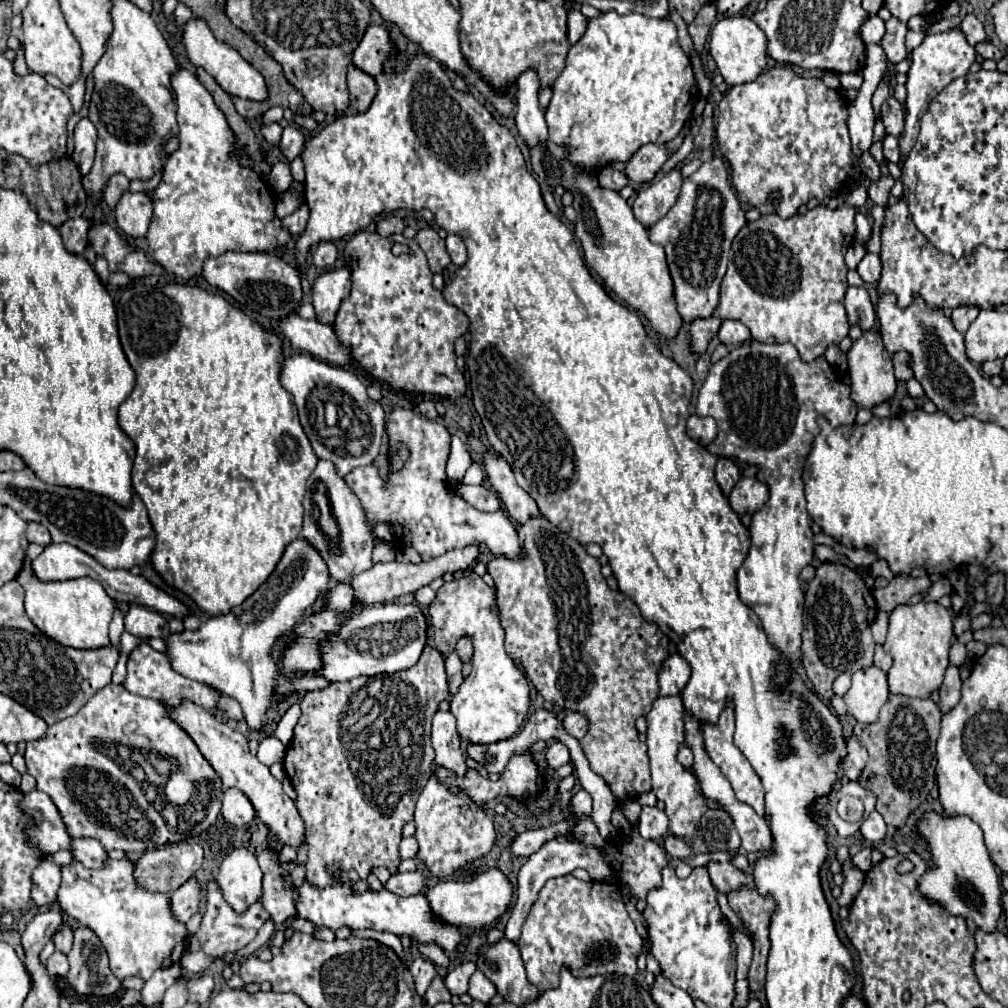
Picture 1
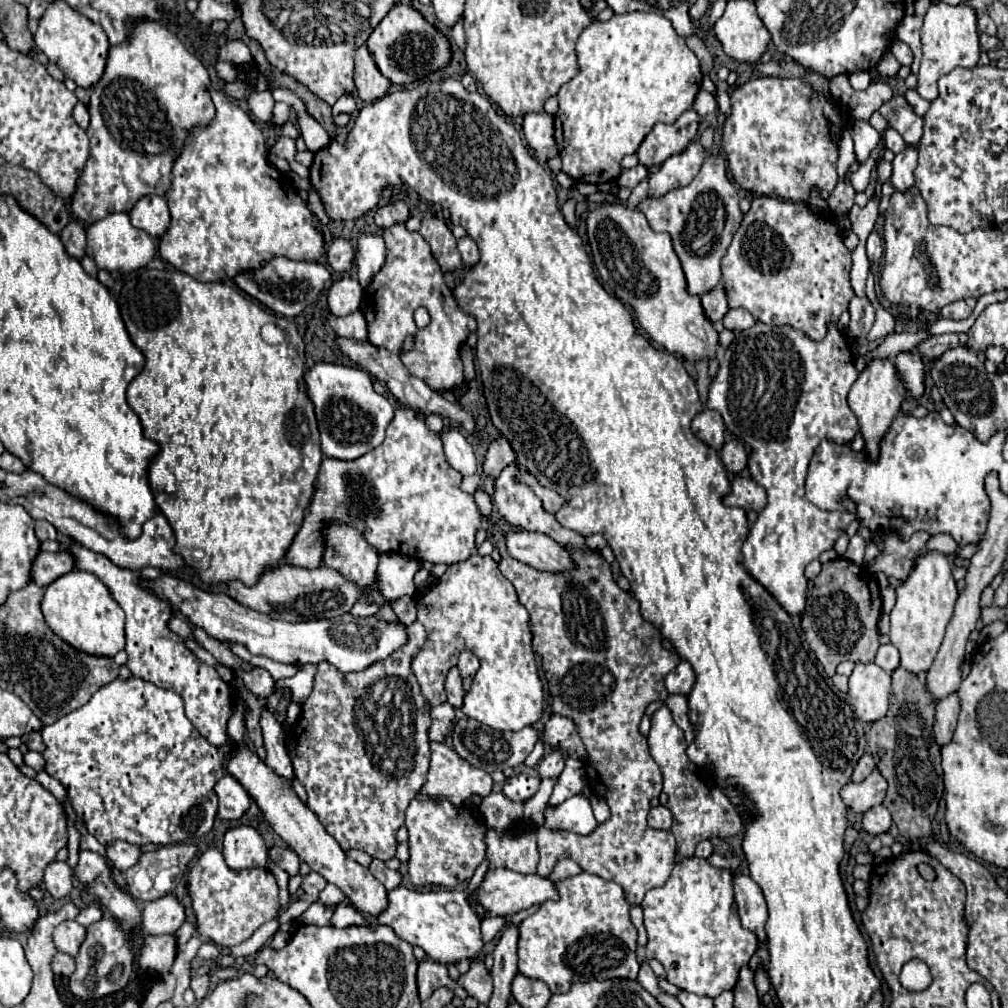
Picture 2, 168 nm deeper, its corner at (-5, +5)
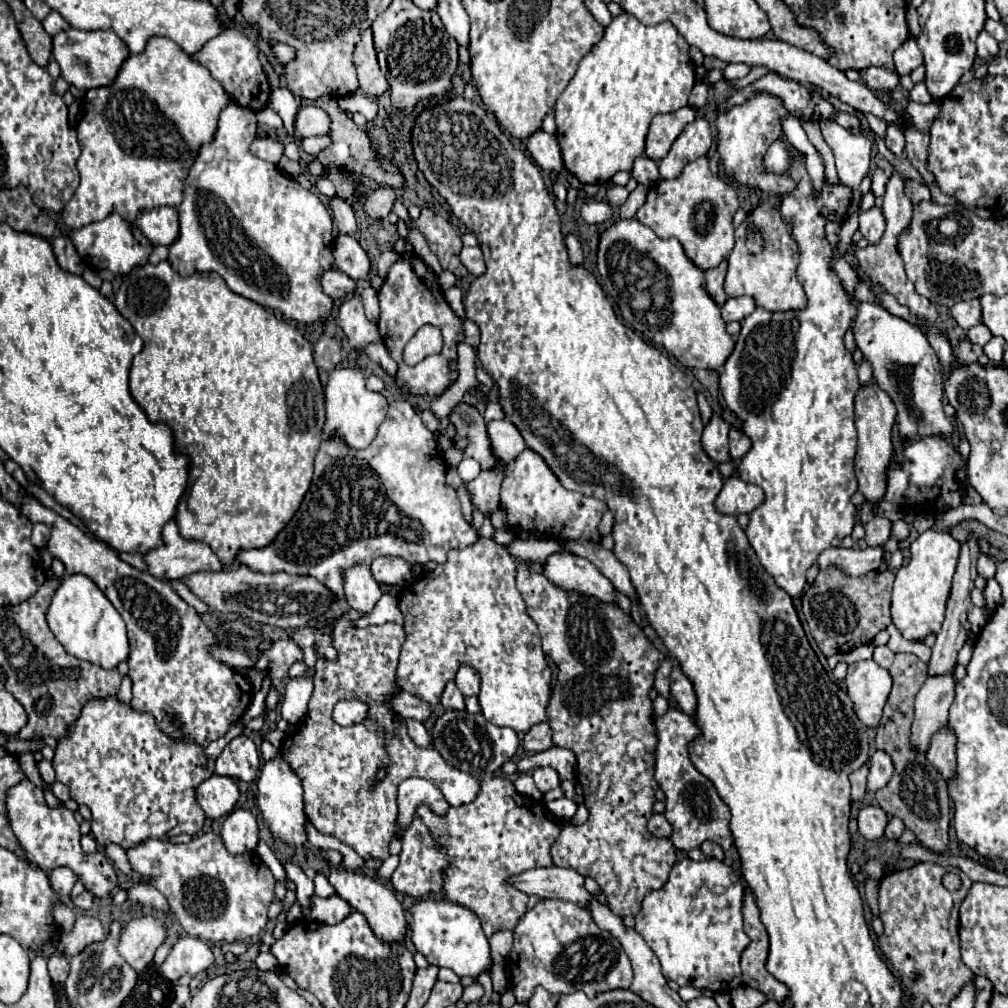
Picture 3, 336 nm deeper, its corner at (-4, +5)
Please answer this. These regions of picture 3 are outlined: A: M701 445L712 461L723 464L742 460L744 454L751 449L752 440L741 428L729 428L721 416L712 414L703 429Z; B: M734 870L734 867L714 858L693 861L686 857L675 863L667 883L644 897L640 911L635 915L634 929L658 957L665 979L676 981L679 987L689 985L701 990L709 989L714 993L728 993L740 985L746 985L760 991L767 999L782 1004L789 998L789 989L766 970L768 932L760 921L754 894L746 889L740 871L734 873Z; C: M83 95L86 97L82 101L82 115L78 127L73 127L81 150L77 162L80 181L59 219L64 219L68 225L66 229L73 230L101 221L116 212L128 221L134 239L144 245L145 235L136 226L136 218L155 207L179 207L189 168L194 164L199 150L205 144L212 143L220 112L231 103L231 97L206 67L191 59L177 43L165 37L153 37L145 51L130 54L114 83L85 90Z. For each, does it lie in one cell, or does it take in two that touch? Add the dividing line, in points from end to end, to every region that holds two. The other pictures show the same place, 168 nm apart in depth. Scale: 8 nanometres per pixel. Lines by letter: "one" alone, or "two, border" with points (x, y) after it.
A: two, border (729, 428), (728, 453), (732, 460)
B: two, border (746, 889), (742, 903), (742, 928), (750, 942), (740, 955), (739, 965), (743, 984)
C: one

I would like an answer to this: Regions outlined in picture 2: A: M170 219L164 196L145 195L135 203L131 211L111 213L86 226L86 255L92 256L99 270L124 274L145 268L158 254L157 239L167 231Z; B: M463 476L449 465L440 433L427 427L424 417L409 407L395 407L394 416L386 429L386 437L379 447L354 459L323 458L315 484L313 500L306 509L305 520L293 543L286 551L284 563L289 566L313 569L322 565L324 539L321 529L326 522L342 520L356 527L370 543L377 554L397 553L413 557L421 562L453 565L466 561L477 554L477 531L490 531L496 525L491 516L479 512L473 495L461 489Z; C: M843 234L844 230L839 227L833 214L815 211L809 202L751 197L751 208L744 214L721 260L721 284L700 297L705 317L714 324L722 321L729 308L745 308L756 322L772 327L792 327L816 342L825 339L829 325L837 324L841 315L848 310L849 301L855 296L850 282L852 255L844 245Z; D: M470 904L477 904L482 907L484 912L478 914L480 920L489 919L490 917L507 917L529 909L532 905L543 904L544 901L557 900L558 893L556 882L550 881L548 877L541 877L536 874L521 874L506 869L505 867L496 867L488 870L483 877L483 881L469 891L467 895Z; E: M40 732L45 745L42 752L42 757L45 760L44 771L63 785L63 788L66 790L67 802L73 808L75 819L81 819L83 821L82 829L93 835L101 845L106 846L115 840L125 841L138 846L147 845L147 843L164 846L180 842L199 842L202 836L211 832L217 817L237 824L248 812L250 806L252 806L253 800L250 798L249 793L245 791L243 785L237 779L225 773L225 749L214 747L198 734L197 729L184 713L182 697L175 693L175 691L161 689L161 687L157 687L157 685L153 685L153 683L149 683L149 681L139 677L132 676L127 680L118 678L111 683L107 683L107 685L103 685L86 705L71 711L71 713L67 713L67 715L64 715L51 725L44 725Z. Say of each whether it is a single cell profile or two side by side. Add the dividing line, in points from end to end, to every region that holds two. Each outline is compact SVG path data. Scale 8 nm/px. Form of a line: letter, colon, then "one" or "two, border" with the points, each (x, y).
A: two, border (128, 212), (130, 222), (135, 227), (143, 229), (156, 239)
B: one
C: two, border (721, 282), (727, 304), (730, 307)
D: one
E: two, border (225, 773), (214, 785), (214, 792), (217, 798), (217, 816)

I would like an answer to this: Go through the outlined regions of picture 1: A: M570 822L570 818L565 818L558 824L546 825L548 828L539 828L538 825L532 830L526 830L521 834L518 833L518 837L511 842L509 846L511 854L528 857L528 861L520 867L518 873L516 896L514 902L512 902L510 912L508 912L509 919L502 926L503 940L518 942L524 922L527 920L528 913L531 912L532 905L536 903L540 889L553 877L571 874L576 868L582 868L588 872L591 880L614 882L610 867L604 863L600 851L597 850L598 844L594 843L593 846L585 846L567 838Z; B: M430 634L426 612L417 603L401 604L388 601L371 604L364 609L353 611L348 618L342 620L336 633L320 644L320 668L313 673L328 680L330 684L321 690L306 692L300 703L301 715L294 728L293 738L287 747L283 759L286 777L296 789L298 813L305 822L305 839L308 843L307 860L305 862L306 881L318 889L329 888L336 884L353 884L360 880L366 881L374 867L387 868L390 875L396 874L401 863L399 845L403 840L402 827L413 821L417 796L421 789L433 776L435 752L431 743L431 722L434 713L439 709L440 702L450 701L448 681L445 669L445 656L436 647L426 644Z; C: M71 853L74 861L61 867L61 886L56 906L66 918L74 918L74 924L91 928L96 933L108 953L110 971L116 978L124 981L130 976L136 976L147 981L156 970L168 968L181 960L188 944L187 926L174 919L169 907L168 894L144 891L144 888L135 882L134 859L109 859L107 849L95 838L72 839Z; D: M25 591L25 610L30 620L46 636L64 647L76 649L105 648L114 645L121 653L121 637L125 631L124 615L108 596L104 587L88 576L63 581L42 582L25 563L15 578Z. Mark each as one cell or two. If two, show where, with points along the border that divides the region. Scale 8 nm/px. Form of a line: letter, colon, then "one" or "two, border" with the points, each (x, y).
A: two, border (566, 835), (555, 833), (528, 857)
B: two, border (426, 644), (410, 667), (391, 673), (359, 675), (346, 681), (330, 682)
C: two, border (108, 858), (99, 868), (85, 867), (77, 859), (74, 860)
D: two, border (117, 609), (112, 614), (108, 625), (108, 637), (111, 644)

